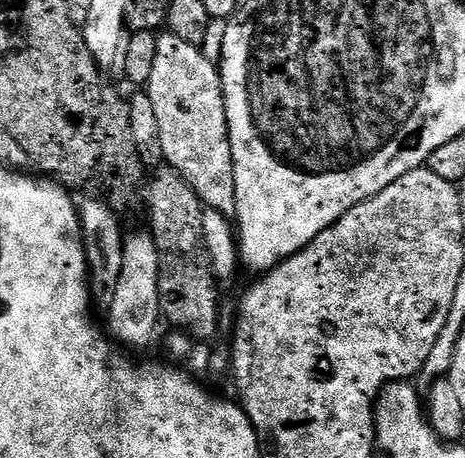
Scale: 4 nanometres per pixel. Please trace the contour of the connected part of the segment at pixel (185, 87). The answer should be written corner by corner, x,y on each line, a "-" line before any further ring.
170,33
160,34
157,41
157,58
153,61
153,77
149,77
145,90
149,101
153,101
153,113
157,117
157,126
161,128
161,149
163,150
166,166
173,167
177,173
181,173
181,177
185,177
185,181
197,193
197,197
203,203
204,208
219,211
222,215
231,217
235,214
235,178
233,177
233,153
231,152
231,142
229,141
229,125
227,124
227,114
225,113
223,78
219,75
218,66
214,62
210,63
202,55
203,53
200,48
189,45
189,41
181,41
181,37

